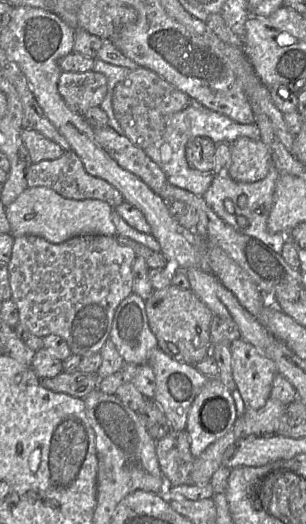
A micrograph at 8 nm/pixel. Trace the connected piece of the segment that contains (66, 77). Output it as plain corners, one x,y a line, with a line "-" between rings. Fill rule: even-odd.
94,70
83,73
62,71
58,91
71,110
83,115
103,102
107,93
107,78

